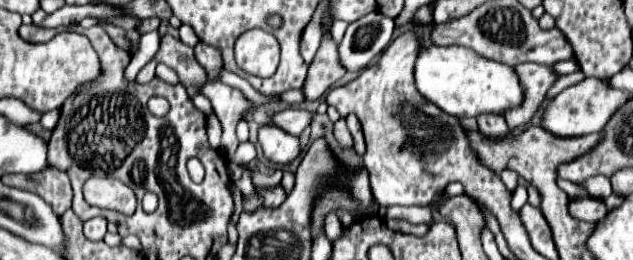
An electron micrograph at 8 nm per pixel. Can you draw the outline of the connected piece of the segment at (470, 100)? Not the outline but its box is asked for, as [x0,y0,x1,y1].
[414,46,522,116]

